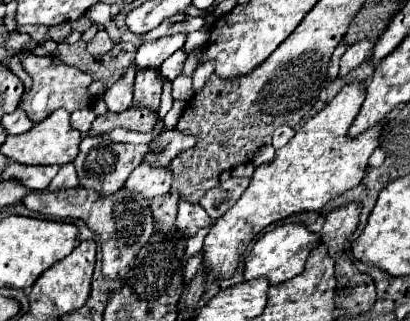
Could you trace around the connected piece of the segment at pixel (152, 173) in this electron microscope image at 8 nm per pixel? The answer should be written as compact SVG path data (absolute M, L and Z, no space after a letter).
M141 163L139 167L133 169L125 187L147 199L155 199L159 195L169 193L171 181L173 181L173 173L169 167L153 167L149 163Z

